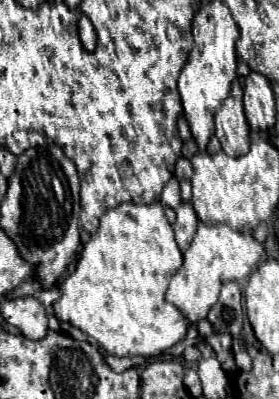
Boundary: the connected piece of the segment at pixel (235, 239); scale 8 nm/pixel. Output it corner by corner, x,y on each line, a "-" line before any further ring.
199,223
197,235
191,241
189,249
183,253
183,267
173,275
169,289
165,293
167,303
175,305
191,325
205,319
209,309
217,303
219,289
225,281
243,283
257,267
263,245
257,243
251,233
233,231
227,225
205,225

